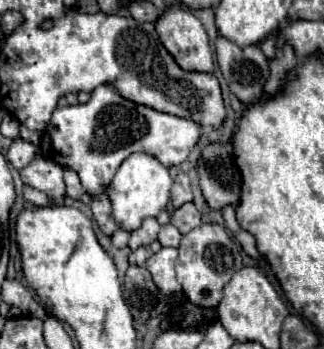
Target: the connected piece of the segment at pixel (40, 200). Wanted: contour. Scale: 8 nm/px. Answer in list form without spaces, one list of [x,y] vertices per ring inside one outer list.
[[[25,185],[25,189],[23,189],[23,195],[25,195],[25,199],[27,199],[31,205],[35,205],[35,207],[47,207],[47,205],[51,203],[45,193],[41,193],[41,191],[33,189],[33,187],[27,187],[27,185]]]

